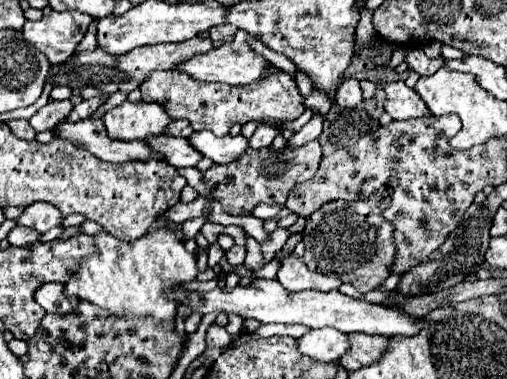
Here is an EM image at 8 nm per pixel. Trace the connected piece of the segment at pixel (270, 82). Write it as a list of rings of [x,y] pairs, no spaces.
[[[157,71],[141,85],[143,101],[159,103],[171,119],[187,119],[195,131],[213,131],[215,135],[223,137],[229,129],[239,123],[245,125],[247,121],[265,121],[265,119],[297,119],[305,107],[303,99],[297,91],[295,79],[283,71],[271,73],[259,83],[231,87],[223,83],[205,83],[205,81],[191,81],[187,73],[179,71]]]

